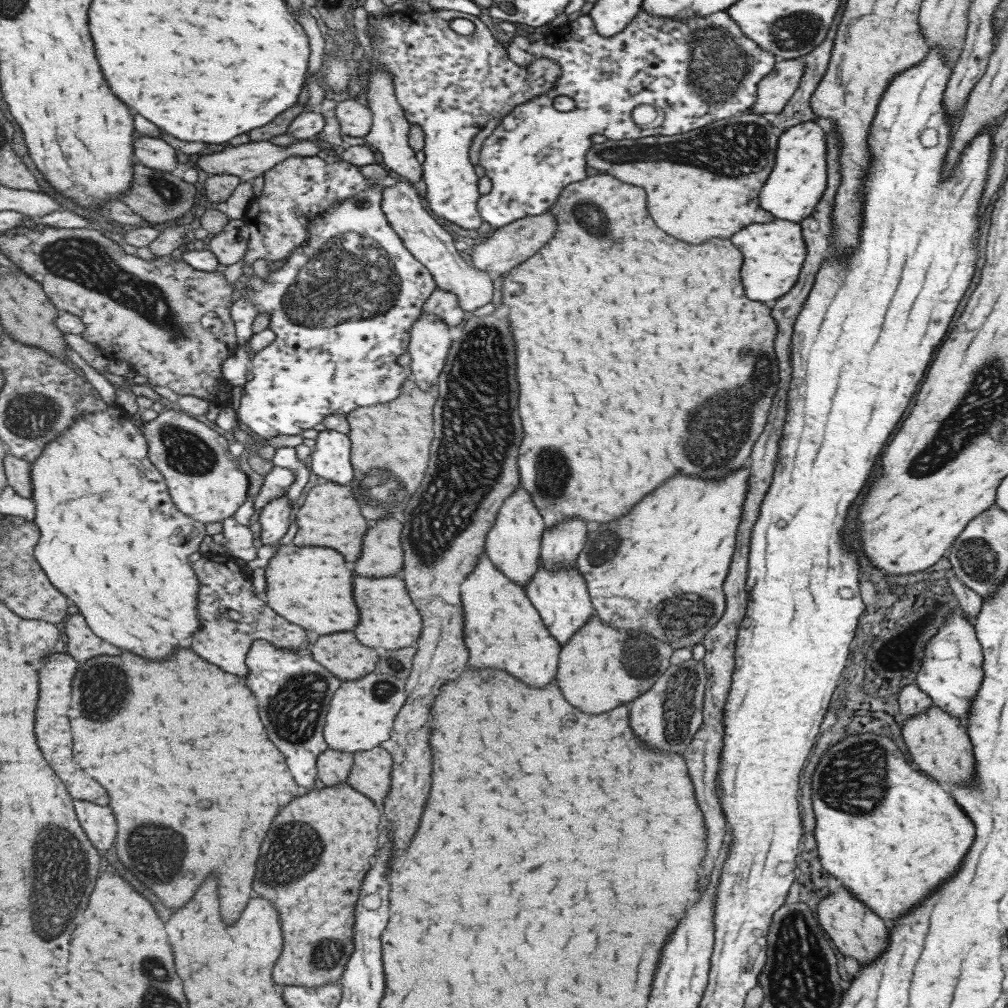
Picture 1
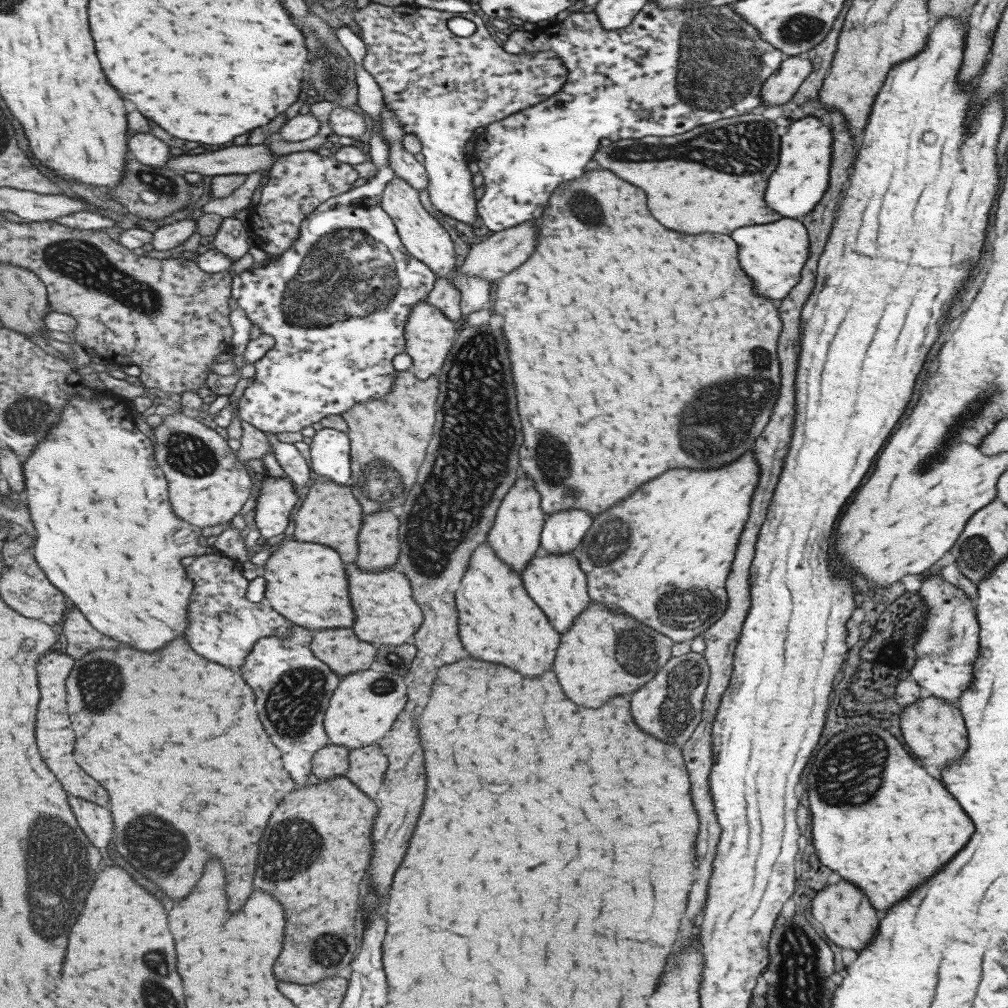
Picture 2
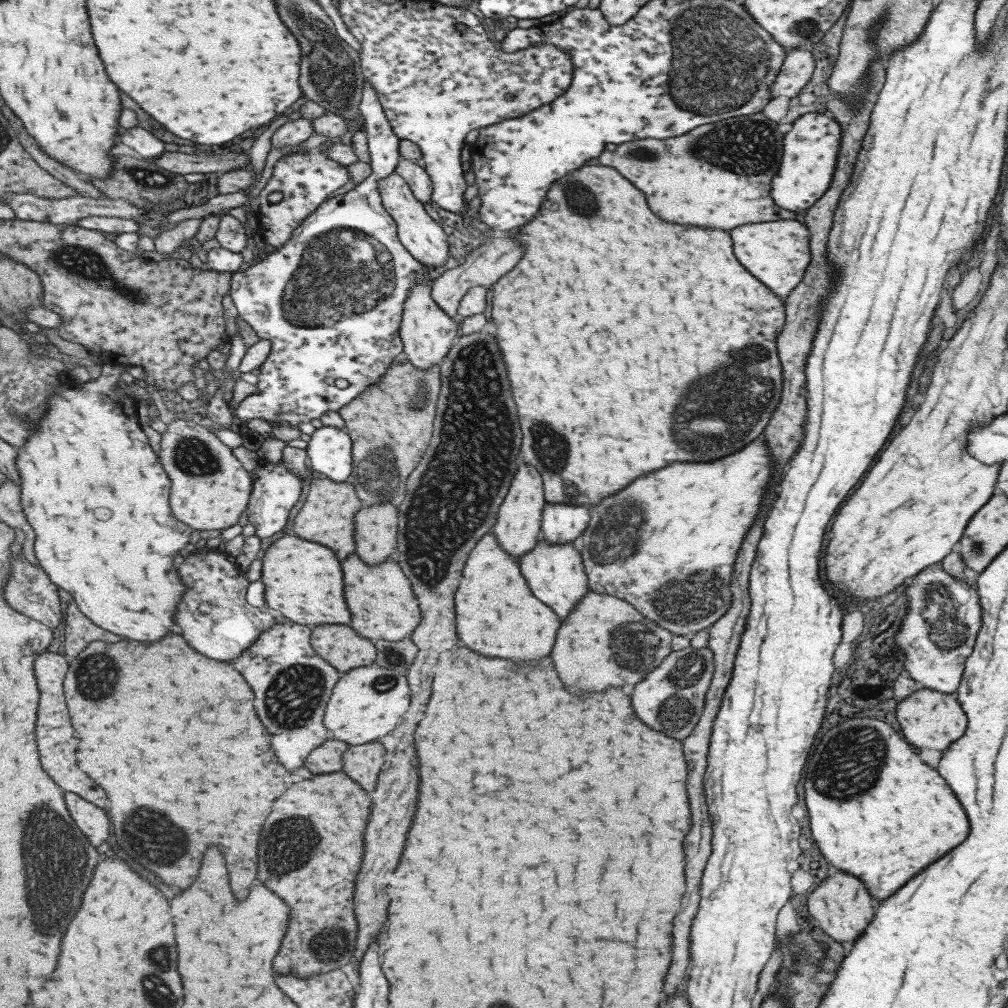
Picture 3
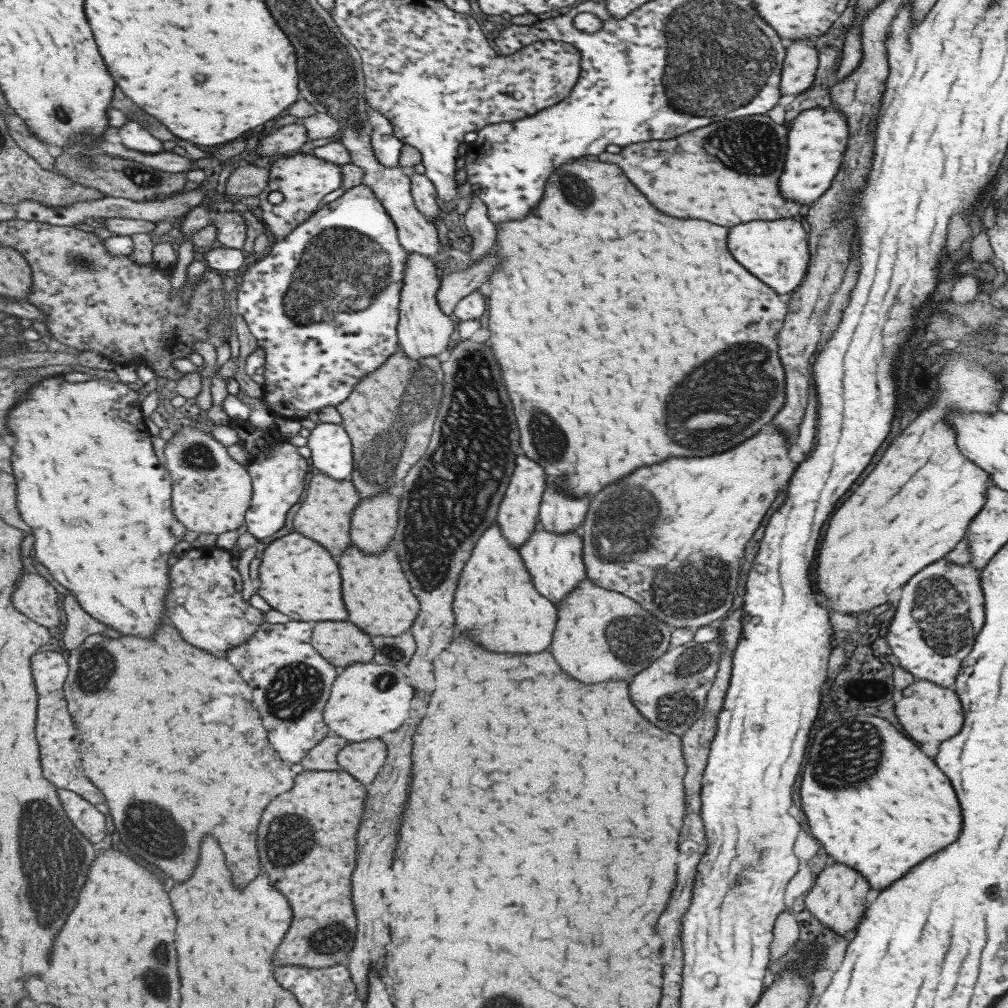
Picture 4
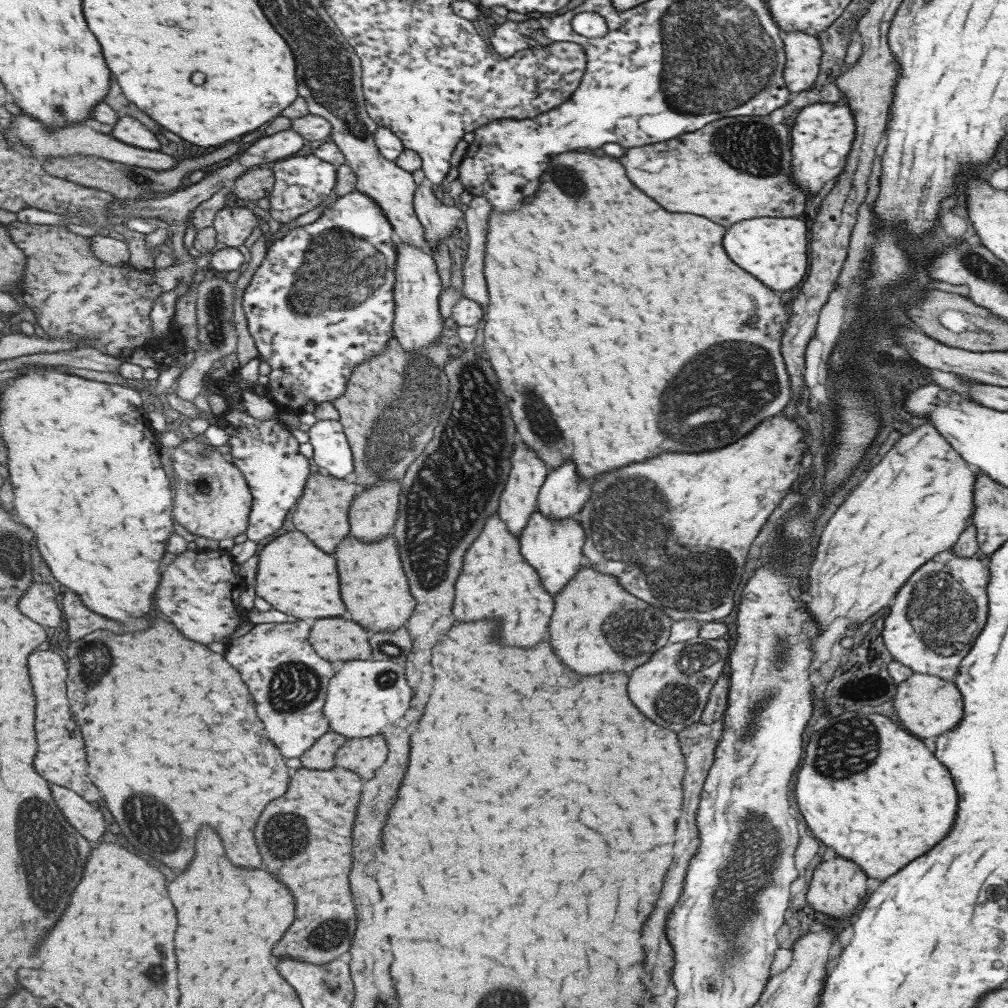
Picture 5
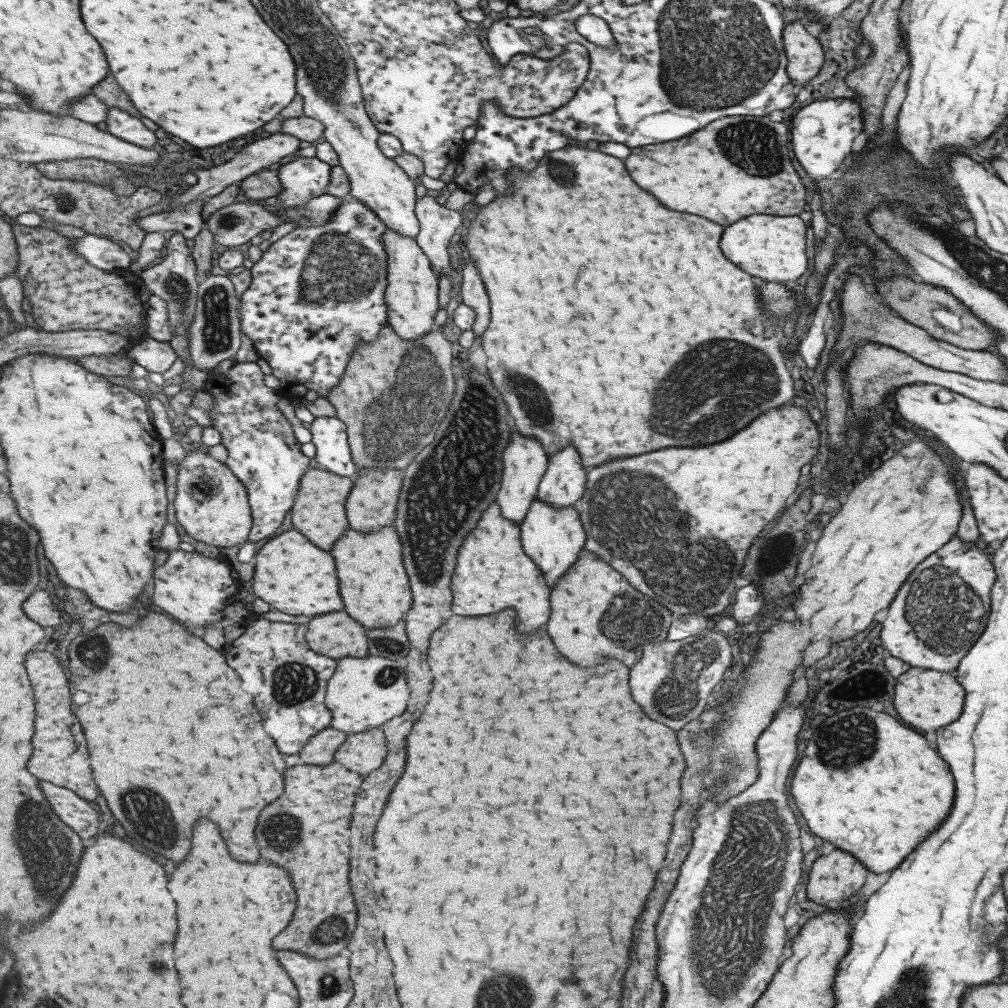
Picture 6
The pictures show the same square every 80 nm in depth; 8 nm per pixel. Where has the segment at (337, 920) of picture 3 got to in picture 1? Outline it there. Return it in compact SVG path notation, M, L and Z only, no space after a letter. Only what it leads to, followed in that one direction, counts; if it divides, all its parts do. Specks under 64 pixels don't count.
M348 781L333 786L326 785L322 789L315 788L307 794L303 794L303 796L297 796L297 800L291 800L291 804L279 814L279 820L275 820L275 828L271 828L271 832L267 834L267 840L263 842L263 856L259 858L259 872L257 872L257 878L255 878L255 892L269 898L275 904L275 908L279 908L281 920L283 920L283 930L285 930L287 944L285 944L285 950L283 950L283 960L279 960L279 964L275 966L275 982L277 984L313 988L326 986L327 983L341 982L349 958L355 952L355 942L353 942L353 938L355 938L355 904L359 900L363 880L365 880L367 872L371 870L371 858L379 850L379 836L381 836L379 828L381 828L379 806L374 800L371 800L371 797L365 796L358 789L353 788Z

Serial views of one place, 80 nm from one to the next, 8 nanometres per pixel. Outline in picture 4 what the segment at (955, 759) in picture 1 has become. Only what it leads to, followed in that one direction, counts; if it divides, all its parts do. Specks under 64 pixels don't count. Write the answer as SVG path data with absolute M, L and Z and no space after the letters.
M914 678L910 685L894 696L894 715L902 727L902 732L912 741L941 742L952 737L963 724L964 714L953 688L943 688L928 680Z

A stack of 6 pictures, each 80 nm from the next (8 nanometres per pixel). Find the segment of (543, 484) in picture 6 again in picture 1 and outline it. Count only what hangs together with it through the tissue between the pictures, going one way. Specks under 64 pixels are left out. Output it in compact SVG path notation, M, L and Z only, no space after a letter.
M571 517L544 529L540 540L541 564L550 571L576 566L576 556L586 543L585 521Z

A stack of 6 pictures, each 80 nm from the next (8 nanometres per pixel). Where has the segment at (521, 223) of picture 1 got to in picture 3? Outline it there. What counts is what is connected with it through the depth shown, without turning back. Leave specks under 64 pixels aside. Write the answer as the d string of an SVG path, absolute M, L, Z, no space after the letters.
M512 231L502 234L496 233L496 236L489 242L479 245L475 249L472 248L473 251L456 267L447 269L442 274L436 274L432 282L432 295L435 302L447 313L447 316L457 317L456 310L460 299L471 287L492 285L501 275L516 265L516 262L521 258L521 246L517 246L513 240L516 238L514 238Z

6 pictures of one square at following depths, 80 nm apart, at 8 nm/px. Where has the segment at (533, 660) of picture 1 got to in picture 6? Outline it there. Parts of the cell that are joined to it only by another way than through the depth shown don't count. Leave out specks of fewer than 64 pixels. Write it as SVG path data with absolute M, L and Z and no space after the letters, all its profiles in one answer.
M496 502L485 508L479 524L469 532L463 548L459 548L459 560L455 560L455 572L451 576L451 592L455 592L451 612L457 616L483 616L513 608L517 610L515 622L521 632L545 624L549 616L549 586L540 568L523 552L518 524L503 516Z

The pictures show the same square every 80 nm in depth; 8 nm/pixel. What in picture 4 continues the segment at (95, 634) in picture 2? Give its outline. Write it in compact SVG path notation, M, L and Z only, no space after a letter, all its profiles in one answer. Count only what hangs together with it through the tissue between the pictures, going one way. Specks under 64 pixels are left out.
M69 593L63 598L62 603L66 613L66 630L63 641L69 652L85 643L88 636L94 634L107 634L111 638L115 636L117 630L109 628L107 624L91 616L91 613L82 607L76 596Z

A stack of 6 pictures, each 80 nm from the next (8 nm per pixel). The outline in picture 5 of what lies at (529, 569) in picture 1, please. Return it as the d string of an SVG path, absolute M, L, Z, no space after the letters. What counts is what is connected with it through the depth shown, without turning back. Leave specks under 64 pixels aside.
M519 444L511 452L511 478L507 478L506 486L502 495L499 496L499 518L506 524L506 528L517 538L526 526L530 514L537 510L536 497L539 493L542 482L548 473L548 467L534 452L531 452L525 444Z

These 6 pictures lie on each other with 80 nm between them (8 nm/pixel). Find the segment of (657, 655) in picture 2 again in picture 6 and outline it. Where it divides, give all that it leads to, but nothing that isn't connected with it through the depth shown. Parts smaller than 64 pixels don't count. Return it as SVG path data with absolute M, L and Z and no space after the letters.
M585 549L578 552L577 560L549 589L551 612L545 626L547 634L557 652L581 668L601 662L603 654L630 667L639 660L644 644L666 639L670 622L675 617L661 603L635 590L611 565Z

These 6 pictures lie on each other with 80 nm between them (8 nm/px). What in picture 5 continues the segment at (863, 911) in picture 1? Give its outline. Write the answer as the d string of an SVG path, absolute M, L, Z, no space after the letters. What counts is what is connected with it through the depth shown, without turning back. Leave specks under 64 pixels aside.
M835 856L831 860L825 860L815 866L809 886L806 888L805 901L811 910L825 914L829 918L839 921L850 916L853 918L854 911L862 906L863 900L868 894L868 891L865 890L866 880L867 876L863 874L863 870L860 870L859 866Z

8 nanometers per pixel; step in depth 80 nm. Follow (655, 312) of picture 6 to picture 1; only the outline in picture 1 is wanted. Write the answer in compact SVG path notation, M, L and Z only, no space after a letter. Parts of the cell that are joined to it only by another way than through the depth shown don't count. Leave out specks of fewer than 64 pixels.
M605 173L585 177L575 184L567 184L555 202L557 204L548 210L559 224L557 230L539 252L534 252L533 256L506 272L500 290L501 302L507 306L507 320L511 320L511 336L515 340L519 416L523 432L527 434L521 440L517 456L521 488L528 495L531 494L532 503L539 511L545 529L575 516L585 522L599 524L615 520L625 514L625 510L631 508L637 500L641 500L641 496L657 488L659 482L667 480L673 474L689 474L715 480L739 466L744 467L753 443L765 427L778 382L778 362L773 346L776 322L770 315L770 305L745 298L739 278L741 254L729 240L719 238L709 240L707 244L685 244L667 236L649 218L645 210L645 192Z

